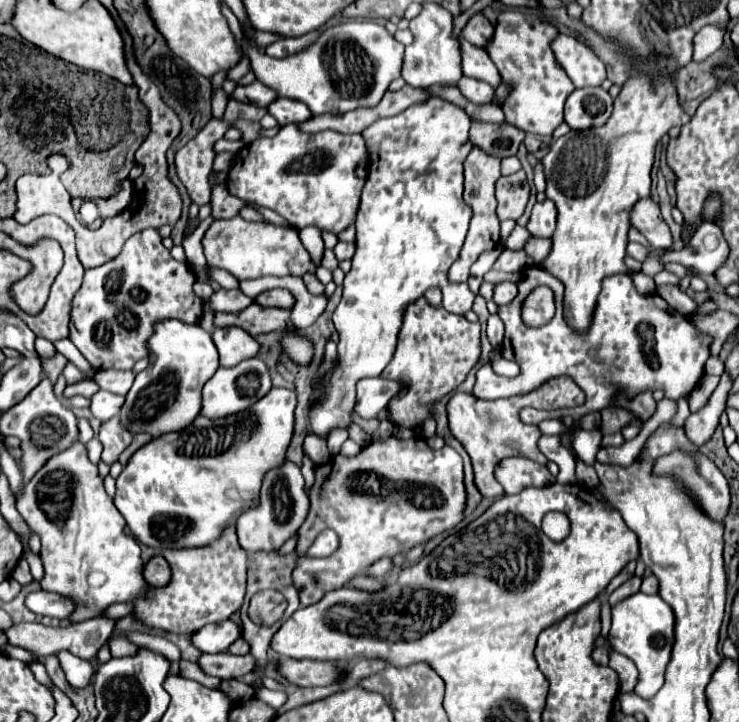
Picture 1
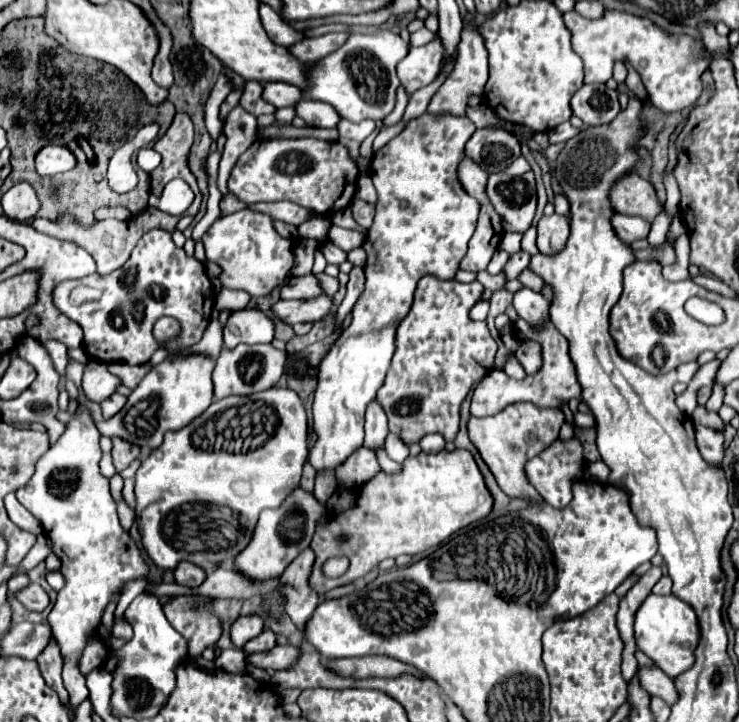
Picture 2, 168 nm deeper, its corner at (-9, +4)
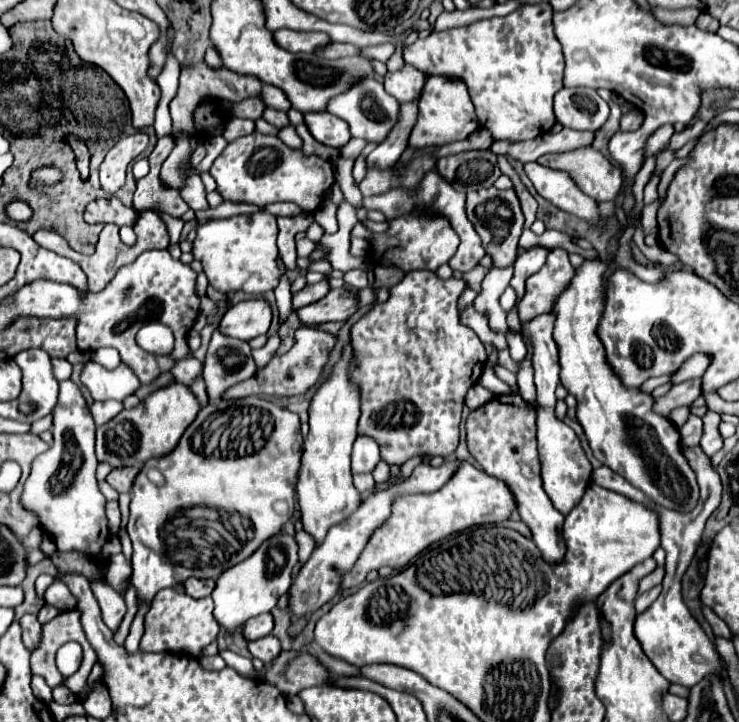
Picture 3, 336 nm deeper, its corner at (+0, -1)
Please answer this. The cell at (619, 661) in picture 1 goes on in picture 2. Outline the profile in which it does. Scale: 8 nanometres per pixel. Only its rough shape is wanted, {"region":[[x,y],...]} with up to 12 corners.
{"region":[[640,666],[642,686],[668,706],[678,700],[674,680],[660,668]]}

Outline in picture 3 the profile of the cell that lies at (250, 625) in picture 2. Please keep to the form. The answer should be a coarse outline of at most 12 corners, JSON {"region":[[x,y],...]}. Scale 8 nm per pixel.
{"region":[[271,613],[245,623],[243,637],[255,641],[273,629]]}

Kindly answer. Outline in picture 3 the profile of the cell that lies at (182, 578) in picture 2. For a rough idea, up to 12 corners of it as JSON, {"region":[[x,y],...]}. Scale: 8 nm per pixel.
{"region":[[187,579],[183,583],[189,597],[201,599],[211,595],[215,581]]}

